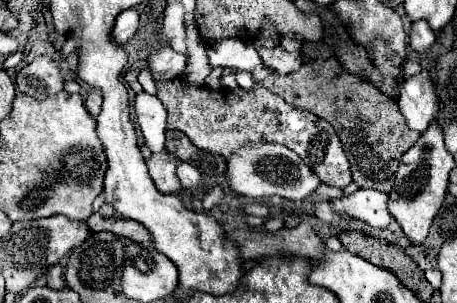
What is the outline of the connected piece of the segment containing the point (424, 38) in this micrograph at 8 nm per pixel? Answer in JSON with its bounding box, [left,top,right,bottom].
[409,20,435,54]

